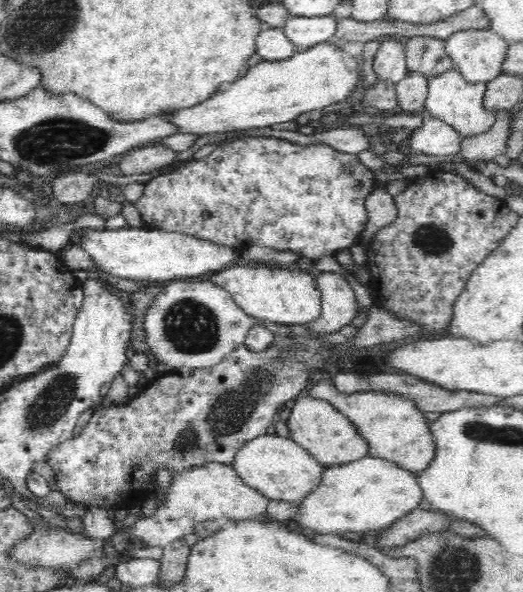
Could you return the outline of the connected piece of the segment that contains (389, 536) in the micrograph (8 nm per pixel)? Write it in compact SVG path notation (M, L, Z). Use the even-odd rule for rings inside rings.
M417 507L384 530L378 539L378 548L403 546L421 533L446 530L449 525L453 525L453 517L445 512Z

